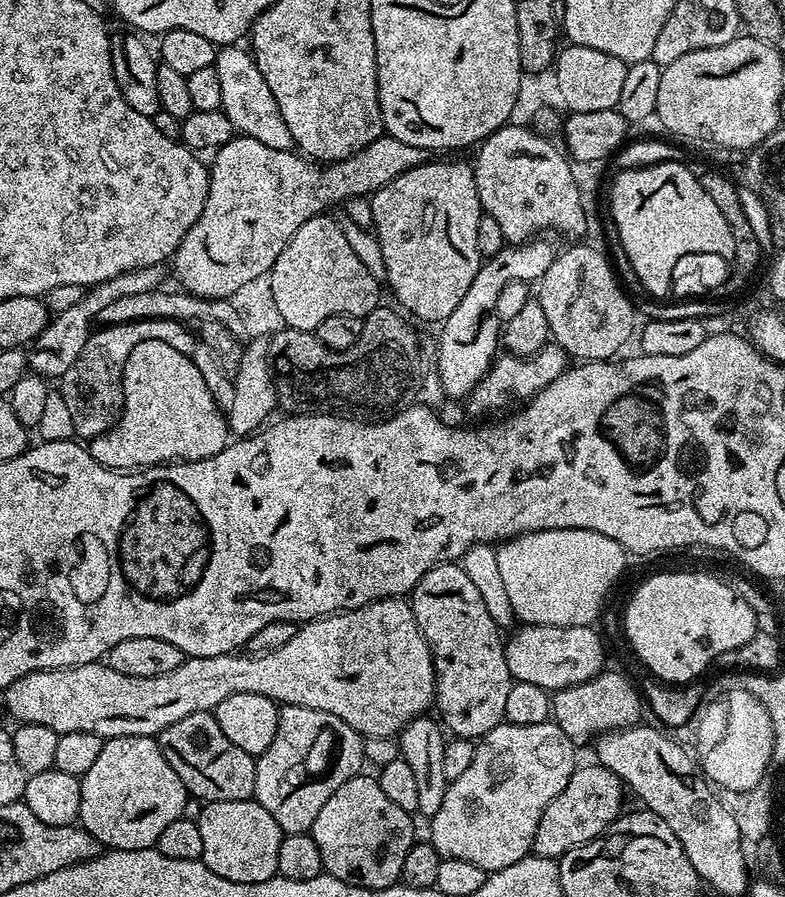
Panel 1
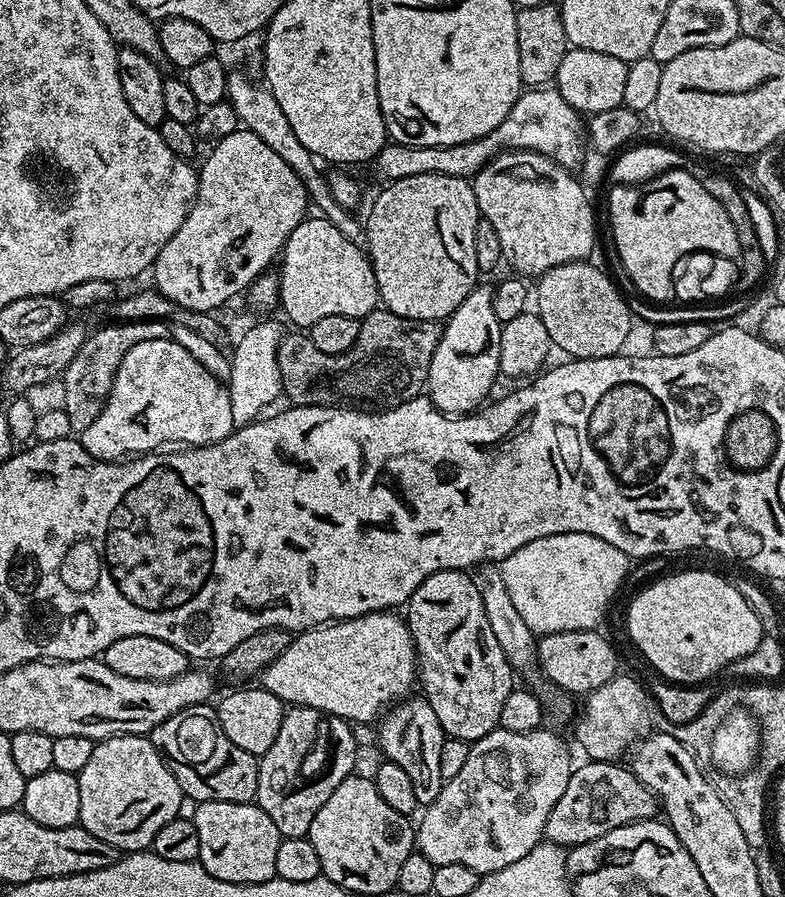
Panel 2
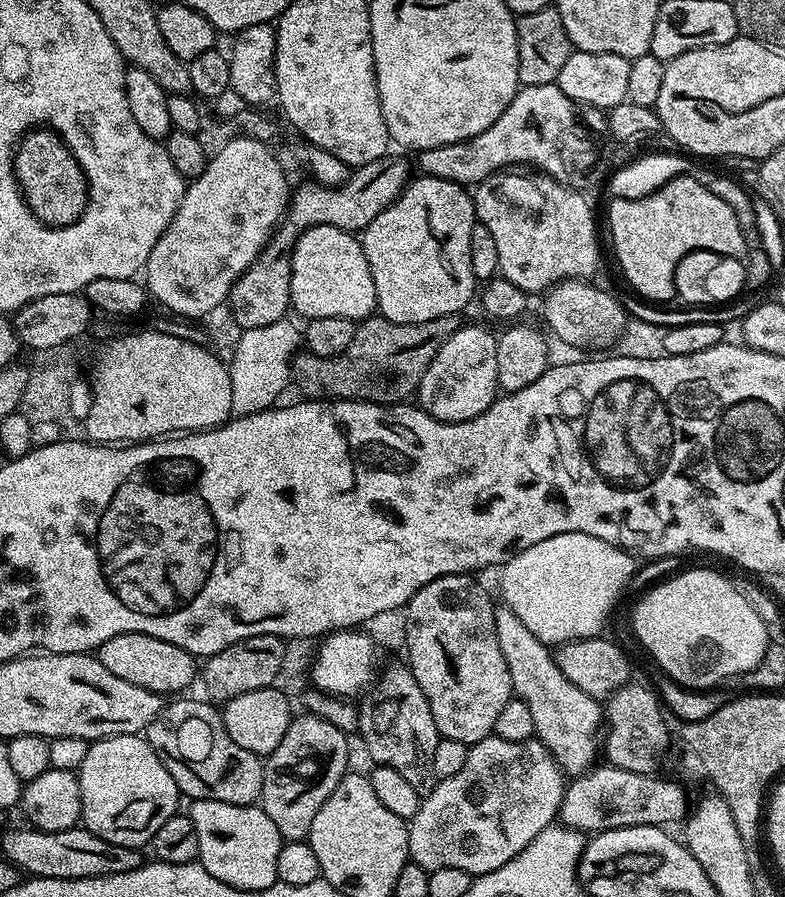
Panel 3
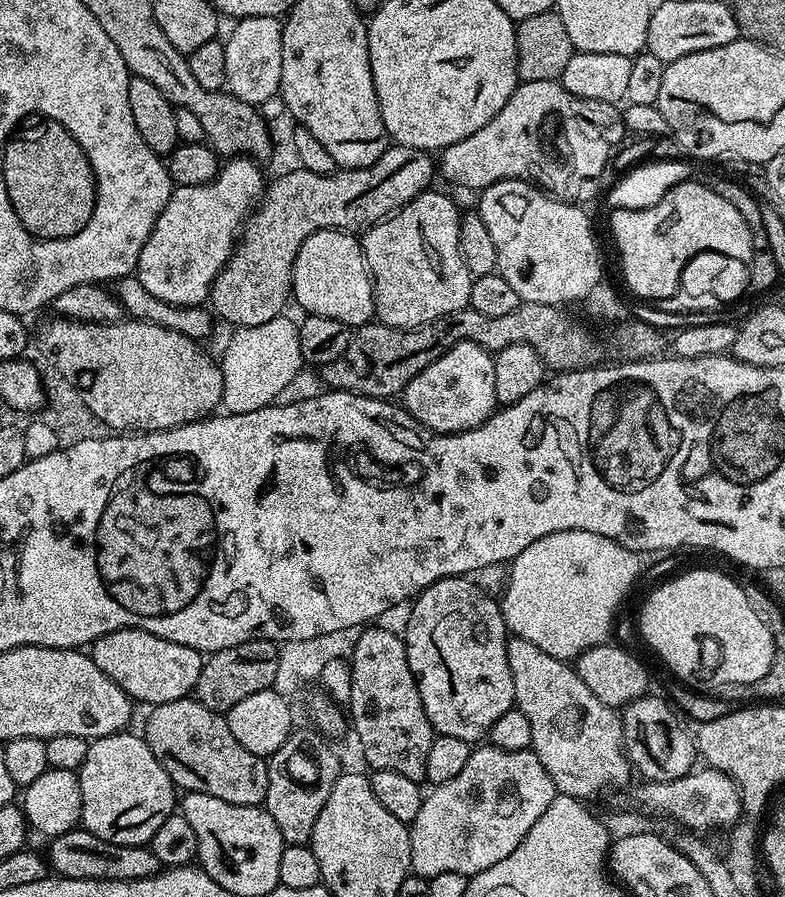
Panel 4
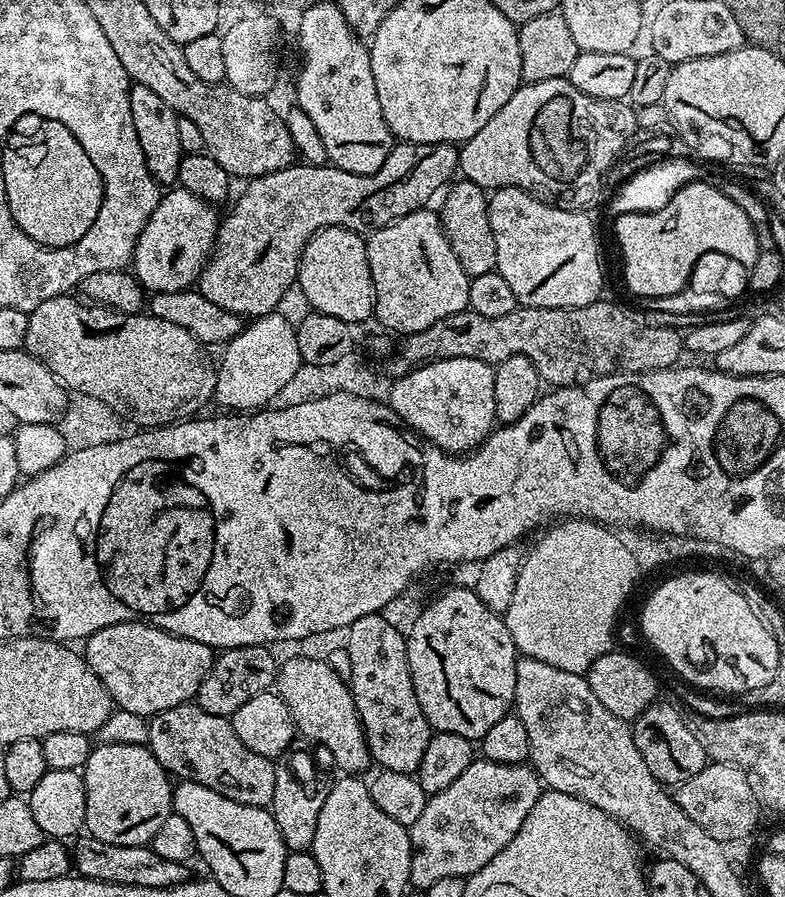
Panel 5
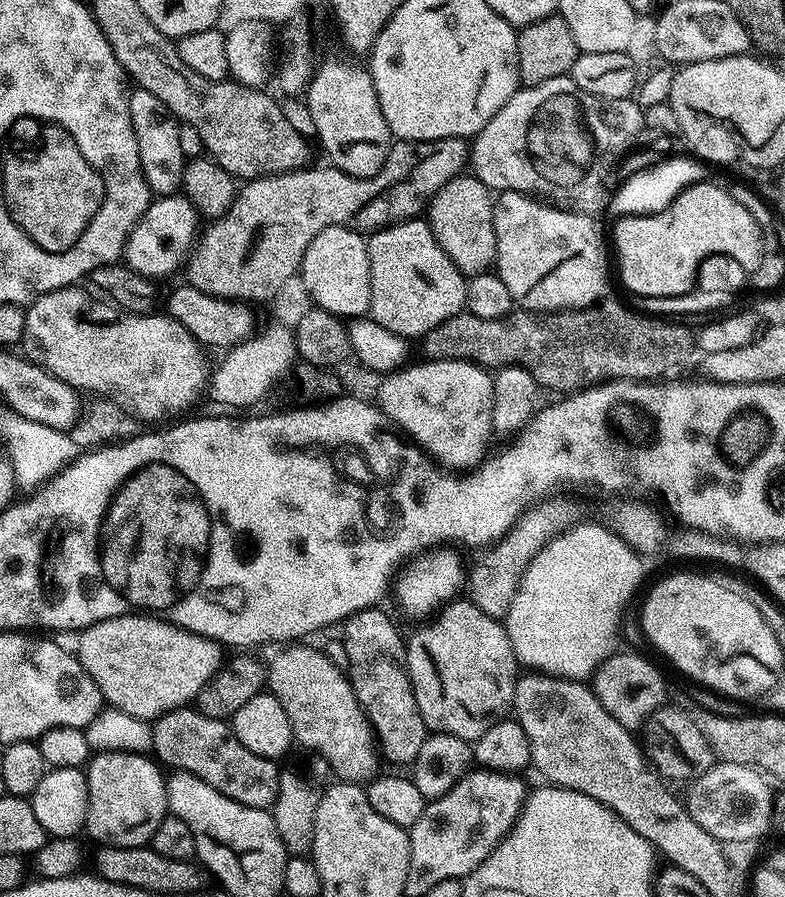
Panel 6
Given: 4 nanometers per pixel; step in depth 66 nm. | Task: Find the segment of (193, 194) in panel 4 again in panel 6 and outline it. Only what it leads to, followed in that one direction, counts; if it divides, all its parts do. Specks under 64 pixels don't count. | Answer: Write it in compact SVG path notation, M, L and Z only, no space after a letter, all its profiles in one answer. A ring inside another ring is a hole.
M183 194L153 199L126 238L123 263L139 276L157 278L156 276L170 275L179 264L181 267L182 257L197 239L196 220L198 221L198 213Z

